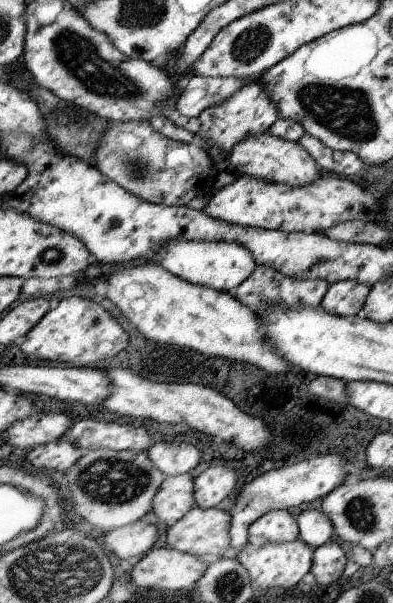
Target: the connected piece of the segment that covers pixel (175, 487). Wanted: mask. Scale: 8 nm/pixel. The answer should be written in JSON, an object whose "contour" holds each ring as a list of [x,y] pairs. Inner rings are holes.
{"contour":[[[185,473],[177,477],[167,477],[157,489],[151,509],[155,517],[167,527],[175,525],[179,519],[185,517],[185,513],[189,513],[189,509],[195,507],[193,481],[195,479],[191,479],[191,475]]]}

